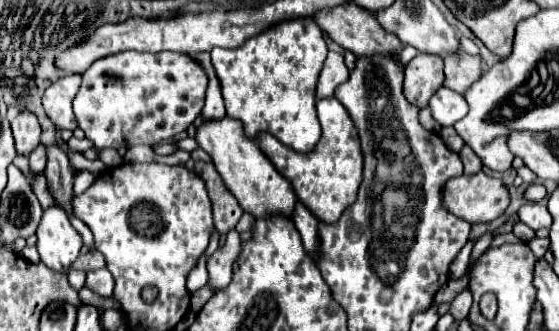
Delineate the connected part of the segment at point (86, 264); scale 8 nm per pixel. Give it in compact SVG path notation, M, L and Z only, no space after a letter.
M90 249L86 255L80 255L76 259L76 265L70 267L70 271L84 271L84 273L90 273L90 271L96 271L96 269L102 269L104 267L104 255L100 255L98 251Z

